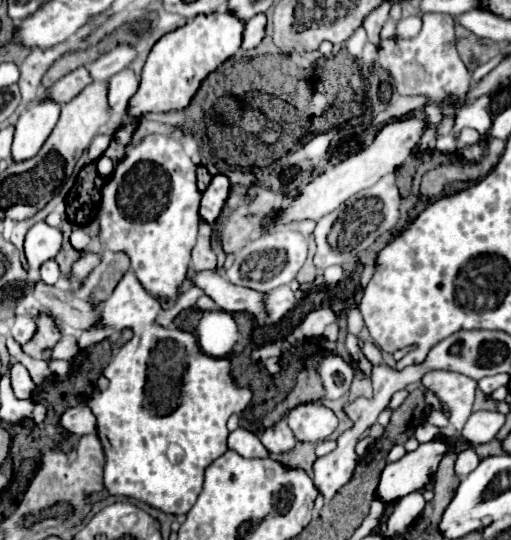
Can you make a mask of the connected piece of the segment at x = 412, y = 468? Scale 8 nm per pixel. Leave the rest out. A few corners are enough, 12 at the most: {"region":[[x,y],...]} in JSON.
{"region":[[430,440],[380,476],[376,498],[390,506],[424,488],[444,452],[468,448],[458,440]]}

